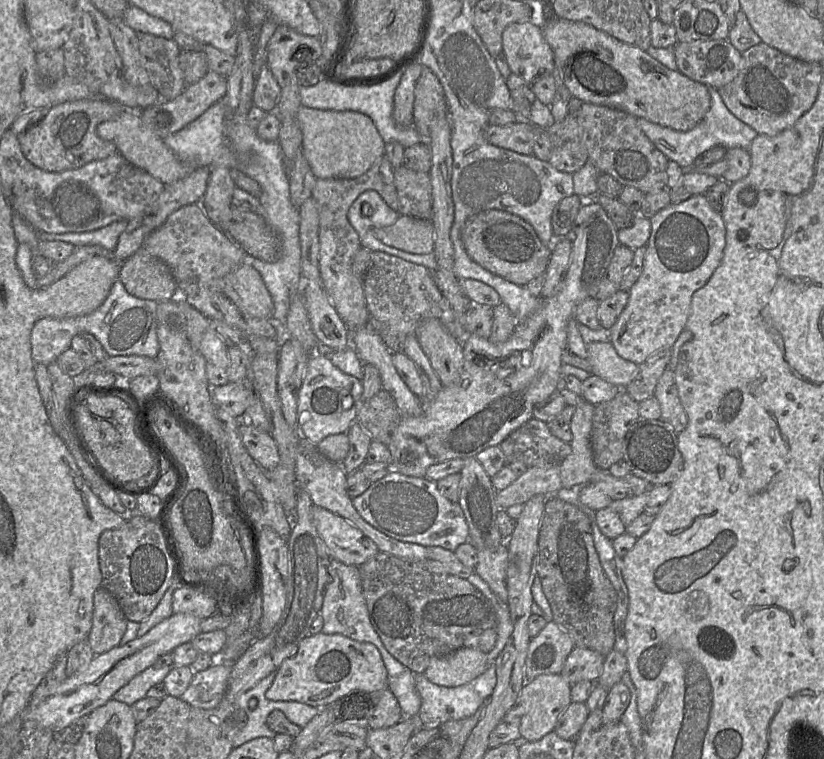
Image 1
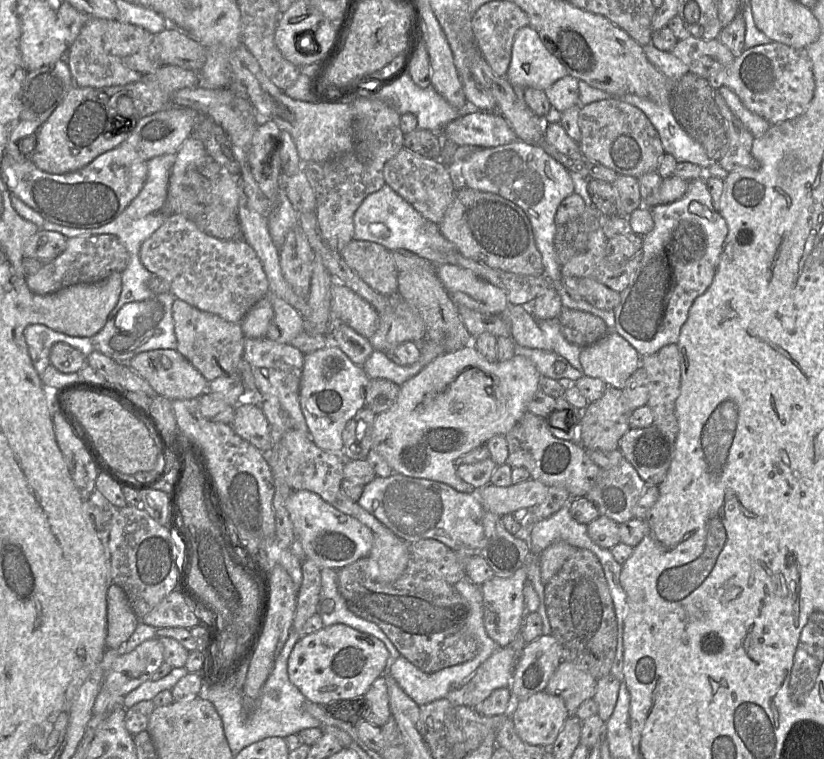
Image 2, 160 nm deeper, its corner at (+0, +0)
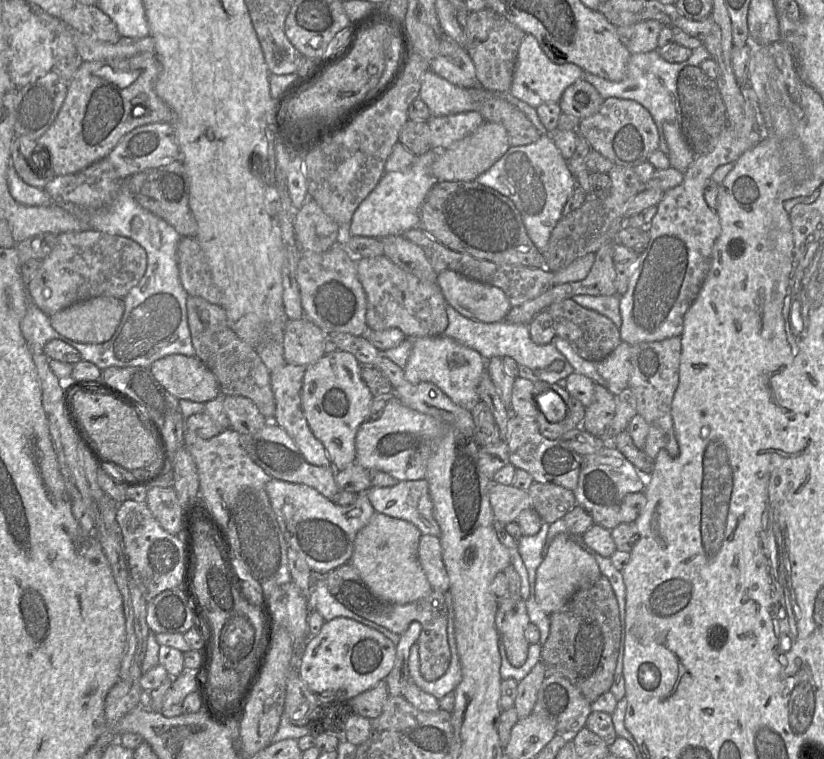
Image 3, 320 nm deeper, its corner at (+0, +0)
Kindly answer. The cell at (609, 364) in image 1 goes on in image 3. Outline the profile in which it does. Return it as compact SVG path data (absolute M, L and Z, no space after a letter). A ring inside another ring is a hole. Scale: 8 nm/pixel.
M621 343L606 358L596 363L596 369L606 382L606 388L618 395L628 387L631 371L631 345Z

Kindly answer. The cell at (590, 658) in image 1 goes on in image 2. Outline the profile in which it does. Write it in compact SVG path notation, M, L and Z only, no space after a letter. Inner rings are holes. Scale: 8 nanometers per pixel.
M561 661L544 691L560 696L569 715L576 715L579 706L594 697L596 684L597 680L575 663Z

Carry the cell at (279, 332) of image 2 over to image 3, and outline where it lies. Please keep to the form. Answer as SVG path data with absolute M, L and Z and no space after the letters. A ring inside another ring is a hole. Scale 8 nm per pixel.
M306 317L288 320L285 325L283 350L286 363L309 366L325 354L327 336Z

